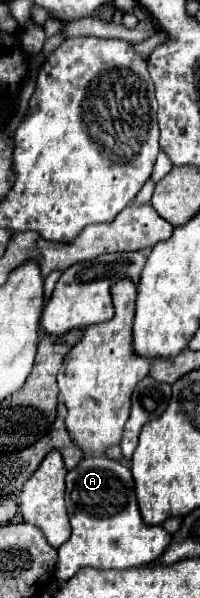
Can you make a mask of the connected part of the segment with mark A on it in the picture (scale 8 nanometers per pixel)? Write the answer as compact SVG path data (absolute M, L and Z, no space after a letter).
M86 455L72 471L68 471L66 507L72 535L58 549L56 577L60 581L72 579L84 567L128 569L150 565L170 543L170 535L162 525L150 527L142 521L130 467L108 459L106 455Z

